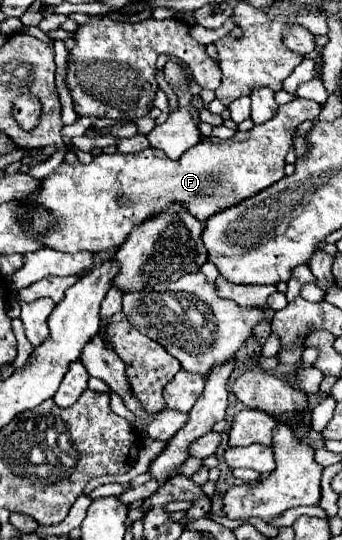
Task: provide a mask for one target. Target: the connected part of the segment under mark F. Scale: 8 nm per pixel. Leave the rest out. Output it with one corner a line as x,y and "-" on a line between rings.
296,97
294,101
282,105
270,121
256,125
252,131
240,131
234,139
204,137
198,145
194,145
176,161
168,159
164,151
146,149
134,155
124,155
124,153
100,155
94,157
88,165
62,163
56,173
44,179
42,189
28,195
30,203
46,207
52,215
60,219
56,229
50,229
46,235
40,235
40,241
46,247
52,247
56,251
66,251
66,253
116,251
118,247
122,247
126,235
130,235
130,231
134,231
134,227
142,223
142,219
150,219
150,215
156,215
158,211
166,211
166,207
172,207
174,203
182,203
182,207
186,207
186,211
190,211
194,219
206,223
206,219
210,219
212,215
228,207
234,207
244,199
250,199
258,195
262,189
280,181
284,177
284,157
292,145
292,135
296,127
306,119
314,121
318,113
320,113
320,105
316,101

